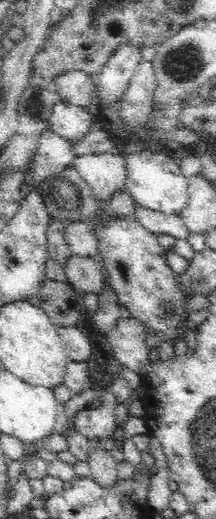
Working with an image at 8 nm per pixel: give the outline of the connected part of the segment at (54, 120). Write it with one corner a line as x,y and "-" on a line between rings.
57,99
51,107
47,129
63,139
77,139
85,135
94,124
91,108

